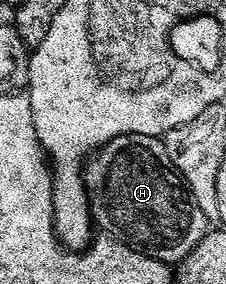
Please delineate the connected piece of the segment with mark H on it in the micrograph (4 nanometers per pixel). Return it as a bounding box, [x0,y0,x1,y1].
[83,135,209,265]

